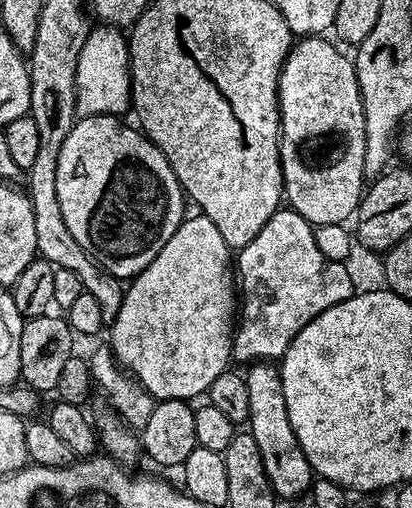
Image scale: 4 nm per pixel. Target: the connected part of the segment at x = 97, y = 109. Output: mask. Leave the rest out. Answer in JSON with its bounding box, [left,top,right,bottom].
[75,24,130,115]

